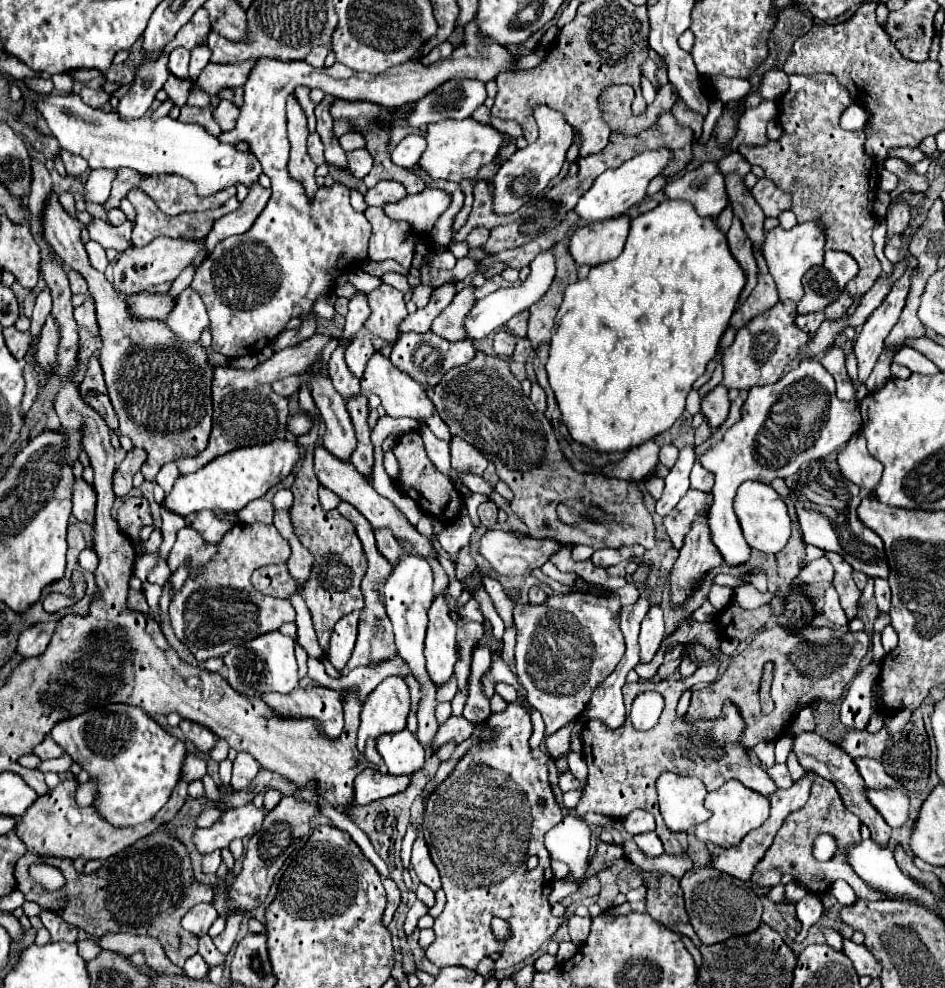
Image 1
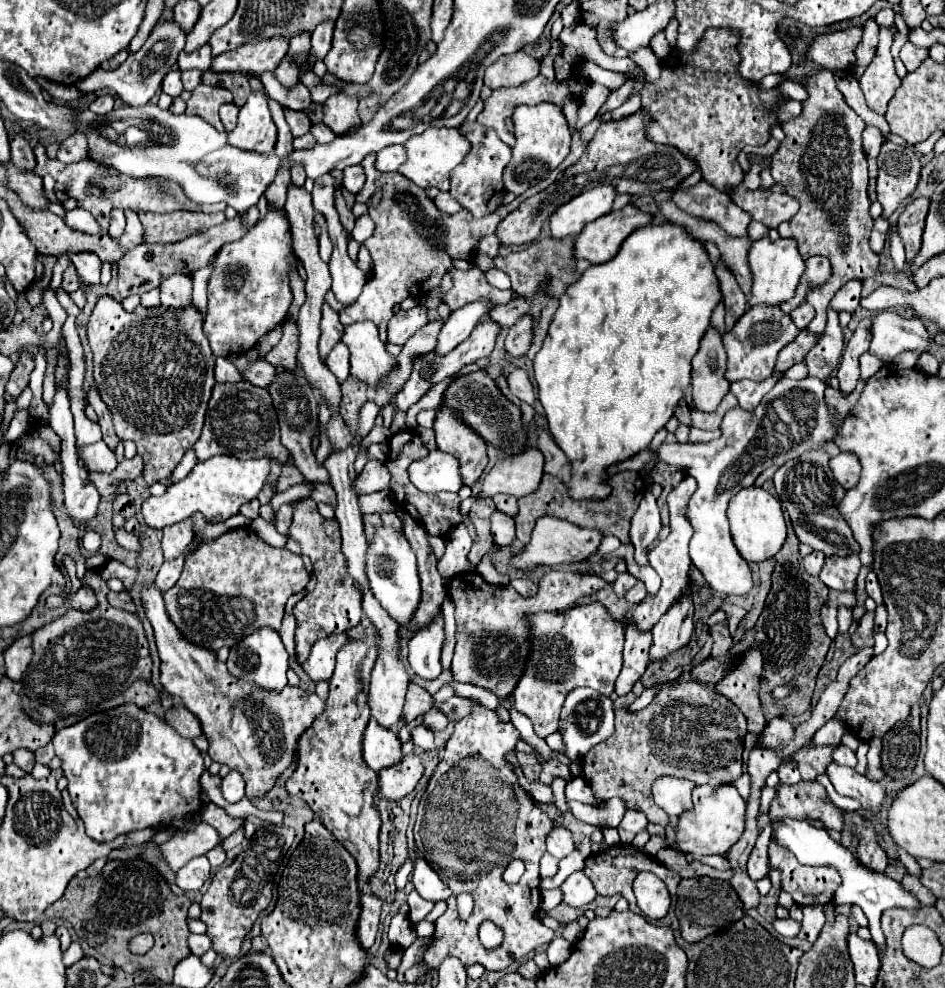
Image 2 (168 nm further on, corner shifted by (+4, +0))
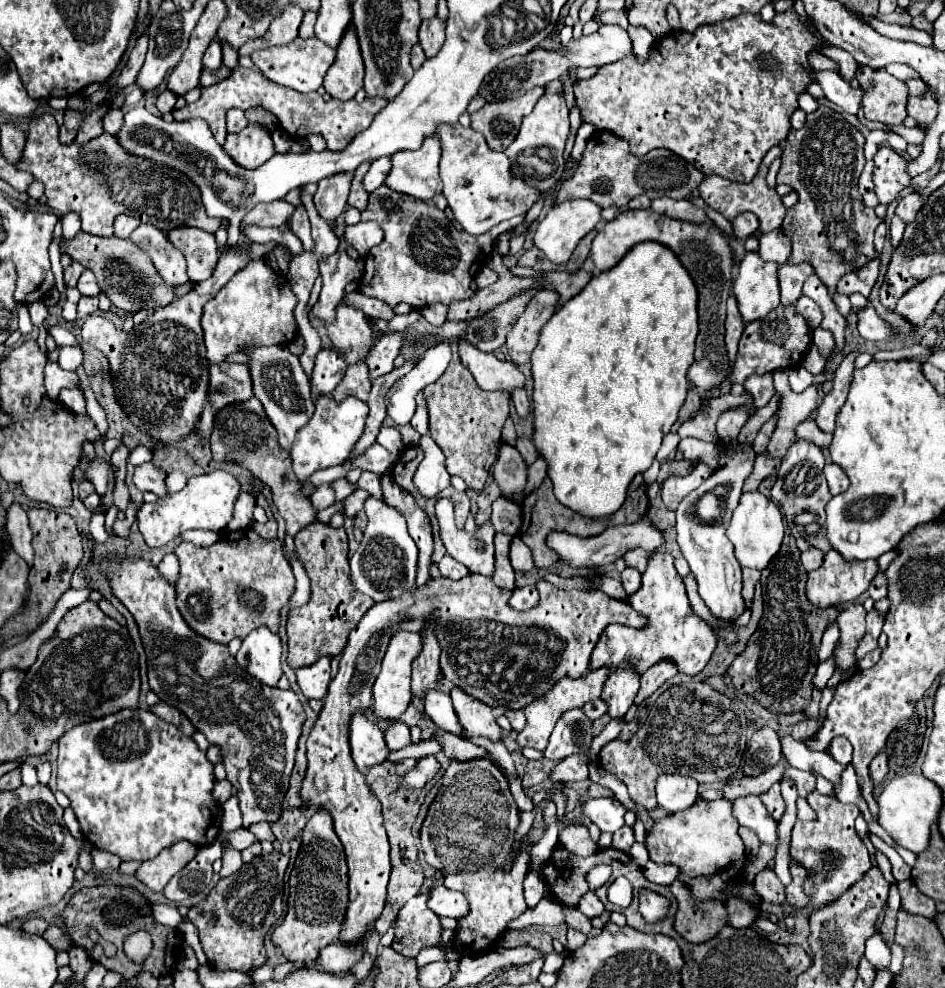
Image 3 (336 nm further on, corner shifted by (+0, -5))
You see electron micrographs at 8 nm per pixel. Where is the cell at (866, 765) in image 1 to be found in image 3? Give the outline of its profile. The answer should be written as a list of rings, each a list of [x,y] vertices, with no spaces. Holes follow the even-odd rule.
[[[833,739],[831,747],[829,747],[829,755],[833,755],[833,759],[837,759],[841,765],[847,765],[851,761],[851,755],[853,755],[853,747],[847,739]]]

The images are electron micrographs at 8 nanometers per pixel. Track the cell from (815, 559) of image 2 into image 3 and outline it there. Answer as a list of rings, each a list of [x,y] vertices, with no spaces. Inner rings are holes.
[[[811,547],[809,551],[801,553],[801,563],[803,563],[803,567],[805,567],[807,571],[815,571],[815,569],[819,569],[821,563],[823,563],[823,553]]]

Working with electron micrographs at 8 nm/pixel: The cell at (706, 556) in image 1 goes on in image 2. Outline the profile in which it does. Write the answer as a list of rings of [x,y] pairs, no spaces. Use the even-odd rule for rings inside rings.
[[[681,598],[669,612],[655,624],[653,642],[649,648],[651,662],[663,662],[673,652],[689,644],[693,634],[693,600]]]

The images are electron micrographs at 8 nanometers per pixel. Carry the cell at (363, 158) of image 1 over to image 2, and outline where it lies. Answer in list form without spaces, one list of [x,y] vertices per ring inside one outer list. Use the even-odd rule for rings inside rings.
[[[349,166],[343,172],[343,188],[349,190],[351,194],[359,194],[361,188],[365,184],[365,174],[363,174],[363,166]]]

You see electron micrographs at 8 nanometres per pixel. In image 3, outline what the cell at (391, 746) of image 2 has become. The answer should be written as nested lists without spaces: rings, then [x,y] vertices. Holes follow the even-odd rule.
[[[363,713],[353,715],[349,743],[353,761],[361,773],[367,773],[375,765],[387,761],[389,749],[385,743],[385,733]]]

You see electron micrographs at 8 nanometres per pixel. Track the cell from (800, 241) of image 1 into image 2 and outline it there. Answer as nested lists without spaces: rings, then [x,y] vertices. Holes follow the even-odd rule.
[[[765,236],[765,238],[751,244],[751,248],[749,248],[749,268],[751,268],[751,274],[753,274],[749,306],[757,306],[757,304],[777,306],[777,304],[793,298],[795,288],[799,284],[799,278],[805,270],[805,260],[801,258],[801,254],[797,250],[795,240],[779,238],[775,242],[771,242]]]

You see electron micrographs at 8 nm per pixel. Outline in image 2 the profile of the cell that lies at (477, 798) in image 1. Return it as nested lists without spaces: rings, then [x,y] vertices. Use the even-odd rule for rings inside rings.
[[[475,706],[455,724],[441,762],[437,764],[419,802],[413,826],[417,850],[453,890],[453,896],[447,900],[447,912],[435,922],[435,934],[431,938],[433,944],[423,956],[433,970],[439,970],[445,956],[457,956],[463,966],[479,962],[485,970],[505,970],[513,962],[523,960],[535,948],[553,940],[553,930],[545,928],[535,916],[541,904],[539,860],[545,854],[545,838],[553,826],[551,818],[543,814],[531,796],[517,784],[511,766],[503,758],[507,750],[515,750],[517,740],[519,732],[511,722],[501,722],[497,712],[487,710],[485,706]],[[451,788],[461,794],[451,796]],[[457,810],[457,850],[453,852],[449,850],[451,844],[445,840],[445,832],[457,824]],[[513,858],[525,862],[525,874],[517,884],[505,884],[503,870]],[[463,892],[471,894],[475,902],[473,914],[467,920],[461,920],[457,912],[457,894]],[[483,920],[491,920],[503,930],[503,942],[499,948],[487,950],[481,946],[477,932]]]

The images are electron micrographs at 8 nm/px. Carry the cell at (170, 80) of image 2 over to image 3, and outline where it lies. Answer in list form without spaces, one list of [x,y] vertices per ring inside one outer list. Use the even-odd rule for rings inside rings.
[[[165,89],[165,91],[159,95],[157,107],[159,107],[159,111],[161,111],[161,113],[165,113],[165,111],[173,111],[173,107],[175,107],[175,101],[177,101],[177,95],[175,95],[173,91]]]

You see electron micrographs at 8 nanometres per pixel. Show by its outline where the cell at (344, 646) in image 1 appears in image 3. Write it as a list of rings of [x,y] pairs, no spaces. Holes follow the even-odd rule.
[[[321,657],[317,663],[313,663],[309,667],[301,667],[295,671],[297,683],[307,699],[323,699],[325,697],[329,681],[331,681],[329,663],[331,663],[329,657]]]

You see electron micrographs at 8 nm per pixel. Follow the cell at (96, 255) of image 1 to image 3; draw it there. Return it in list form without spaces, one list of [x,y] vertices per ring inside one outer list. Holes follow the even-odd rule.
[[[91,269],[83,271],[83,275],[79,277],[79,283],[77,283],[77,289],[81,291],[81,295],[99,295],[99,283]]]

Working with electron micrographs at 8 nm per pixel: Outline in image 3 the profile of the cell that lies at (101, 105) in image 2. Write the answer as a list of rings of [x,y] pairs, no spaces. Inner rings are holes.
[[[111,107],[103,117],[103,127],[105,127],[105,133],[109,133],[109,135],[115,135],[121,129],[121,123],[123,123],[123,111],[121,109]]]

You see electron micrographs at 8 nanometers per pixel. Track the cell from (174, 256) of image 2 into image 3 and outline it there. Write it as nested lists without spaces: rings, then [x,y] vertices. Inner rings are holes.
[[[273,201],[273,203],[263,203],[253,207],[245,219],[241,221],[241,235],[245,237],[245,229],[247,225],[259,225],[259,227],[279,227],[281,223],[285,223],[287,219],[291,219],[293,215],[293,205],[289,205],[287,201]]]

